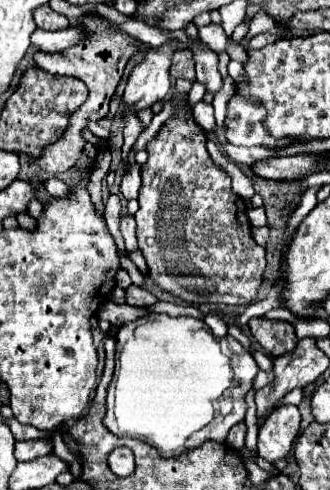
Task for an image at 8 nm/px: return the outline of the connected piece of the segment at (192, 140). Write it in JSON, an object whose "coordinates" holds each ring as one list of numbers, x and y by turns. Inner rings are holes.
{"coordinates":[[188,97,174,99,174,115,162,125,158,135,146,145,148,161,142,165,140,209,136,211,136,237,138,247,146,259,150,277,174,297,192,305,224,303,248,305,256,299,266,267,264,247,252,239,252,225,246,215,244,199,230,189,228,173,218,167,206,151,206,131,194,121],[148,239,154,239,150,245]]}

